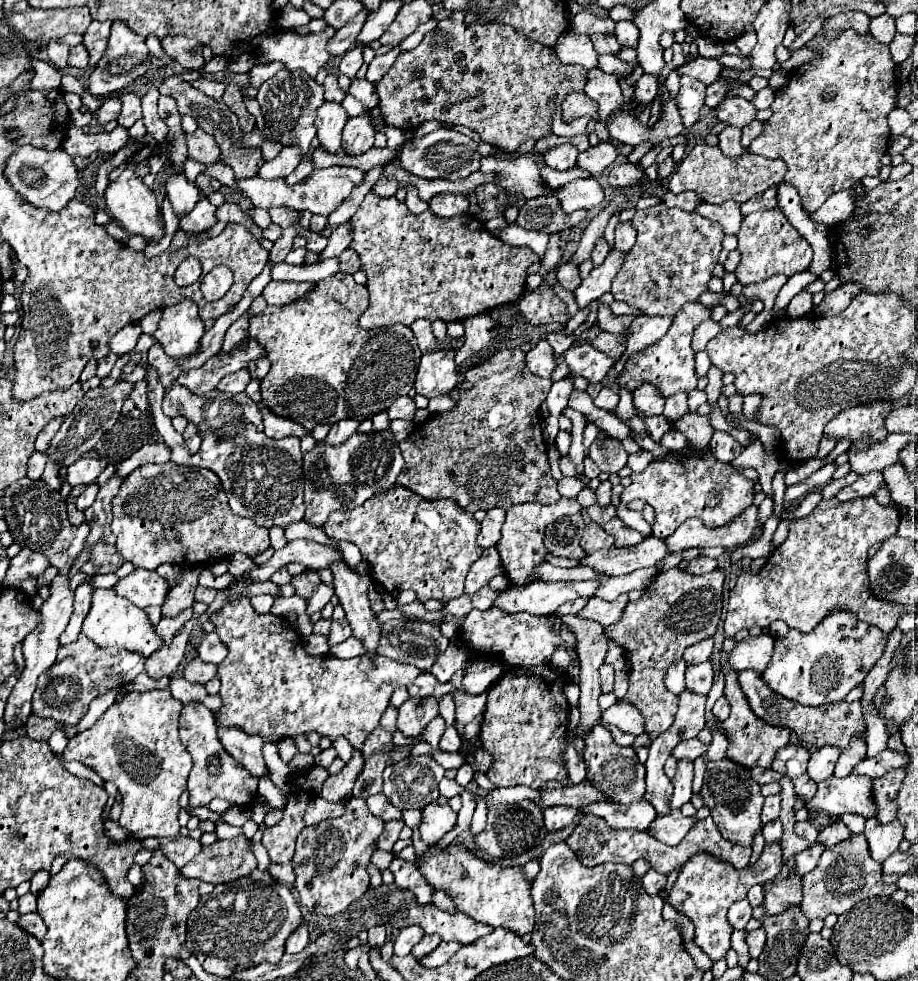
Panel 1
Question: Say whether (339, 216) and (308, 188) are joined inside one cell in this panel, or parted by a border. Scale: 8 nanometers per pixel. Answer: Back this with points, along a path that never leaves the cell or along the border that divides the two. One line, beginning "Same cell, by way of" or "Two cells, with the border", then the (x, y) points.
Two cells, with the border (327, 218), (341, 206), (355, 187), (365, 181), (367, 172)

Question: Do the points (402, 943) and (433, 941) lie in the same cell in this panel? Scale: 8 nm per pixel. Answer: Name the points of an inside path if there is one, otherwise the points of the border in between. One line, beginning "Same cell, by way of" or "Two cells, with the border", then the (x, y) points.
Two cells, with the border (411, 954), (413, 947), (426, 934)

